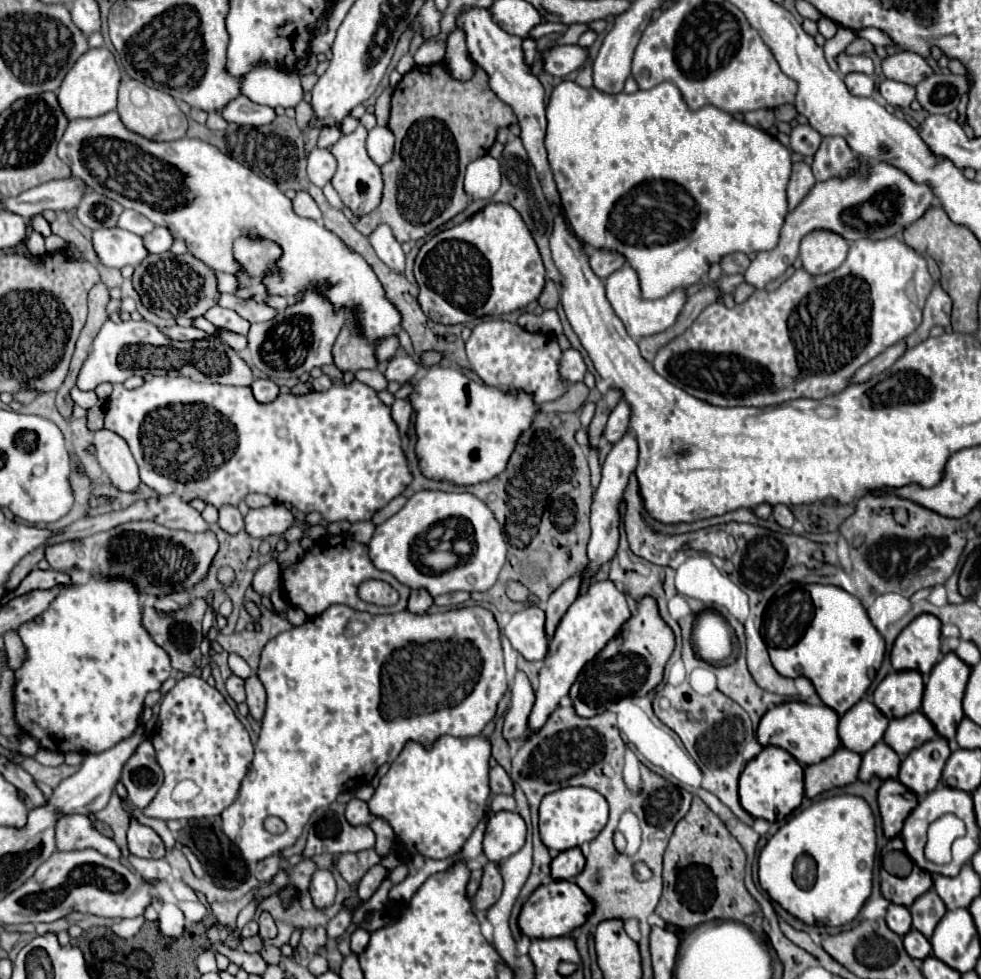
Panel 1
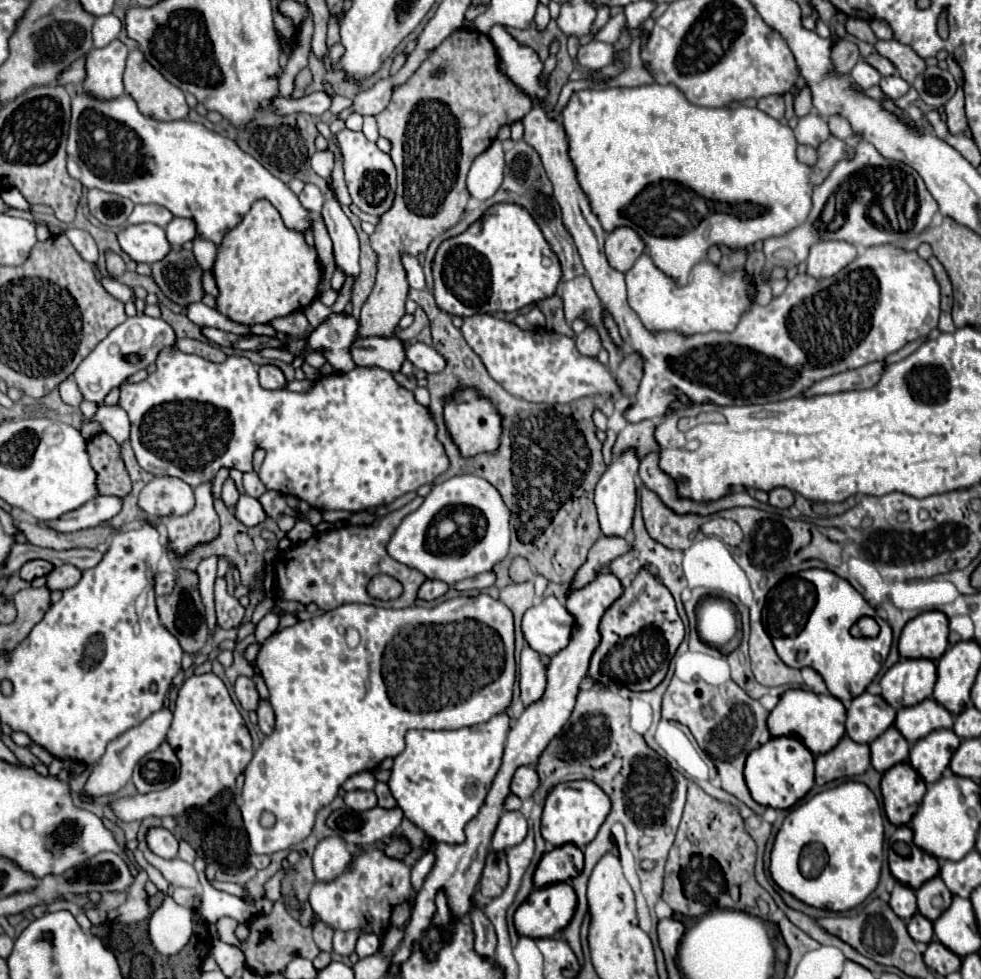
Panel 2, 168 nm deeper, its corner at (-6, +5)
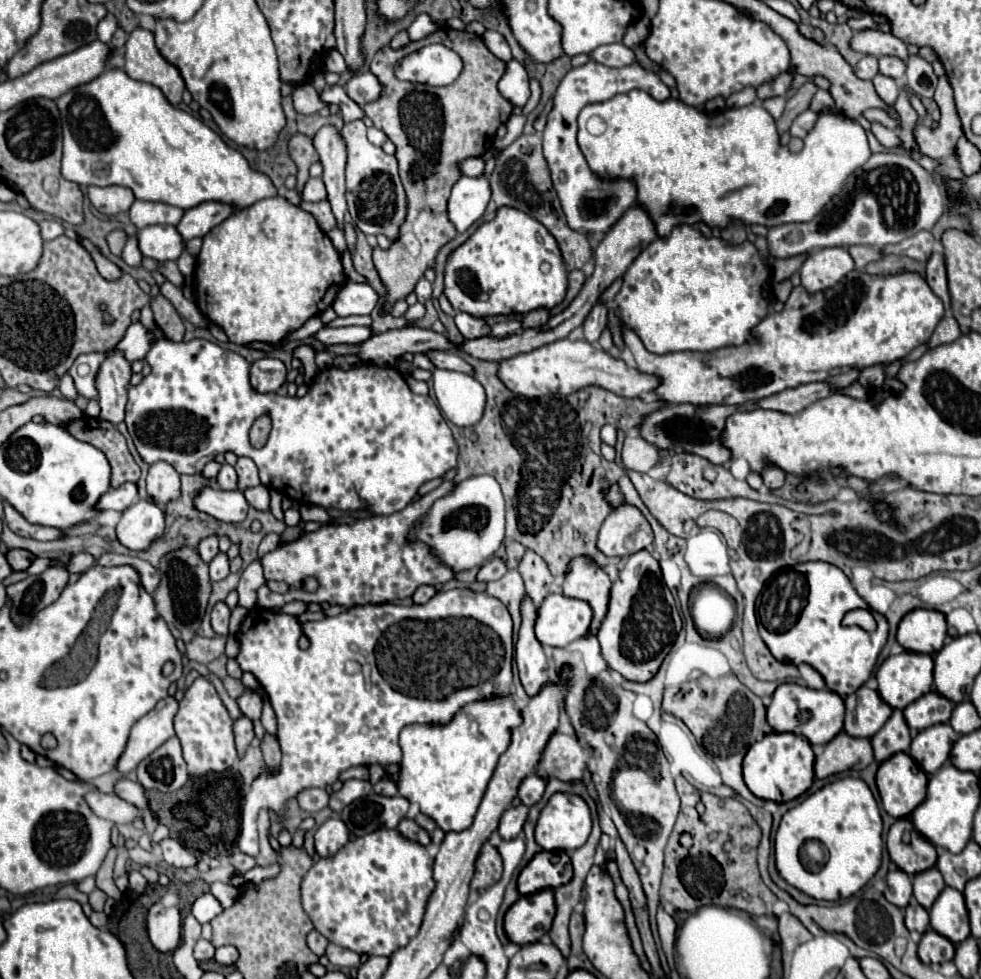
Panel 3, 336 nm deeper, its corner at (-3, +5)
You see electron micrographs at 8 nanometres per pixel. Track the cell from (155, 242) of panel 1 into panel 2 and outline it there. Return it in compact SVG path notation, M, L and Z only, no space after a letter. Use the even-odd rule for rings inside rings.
M173 218L169 222L169 226L165 228L167 232L167 240L173 244L173 246L183 246L185 242L193 240L197 236L197 226L193 224L191 218Z

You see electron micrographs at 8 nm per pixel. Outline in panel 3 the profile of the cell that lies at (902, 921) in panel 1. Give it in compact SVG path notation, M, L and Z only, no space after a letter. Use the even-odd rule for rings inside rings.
M892 870L886 882L888 882L888 888L884 892L886 900L904 910L912 900L912 878L902 870Z

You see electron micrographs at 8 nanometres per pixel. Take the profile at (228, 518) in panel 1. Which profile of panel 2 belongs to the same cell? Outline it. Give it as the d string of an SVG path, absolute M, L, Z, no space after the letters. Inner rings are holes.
M227 478L227 480L223 482L221 498L223 498L223 502L225 502L229 508L235 506L235 502L237 502L237 498L239 498L239 492L237 492L237 486L235 486L235 482L233 482L231 478Z

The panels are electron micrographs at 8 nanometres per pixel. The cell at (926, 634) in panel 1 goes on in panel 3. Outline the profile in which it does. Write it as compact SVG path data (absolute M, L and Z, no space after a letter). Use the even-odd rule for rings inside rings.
M912 610L898 626L898 644L908 652L936 654L944 646L946 618L938 610Z

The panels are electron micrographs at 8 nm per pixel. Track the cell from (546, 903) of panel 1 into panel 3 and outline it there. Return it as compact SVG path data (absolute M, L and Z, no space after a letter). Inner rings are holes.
M542 890L530 896L520 896L518 902L504 916L504 928L512 942L524 946L538 942L550 932L554 922L554 894L552 890Z

